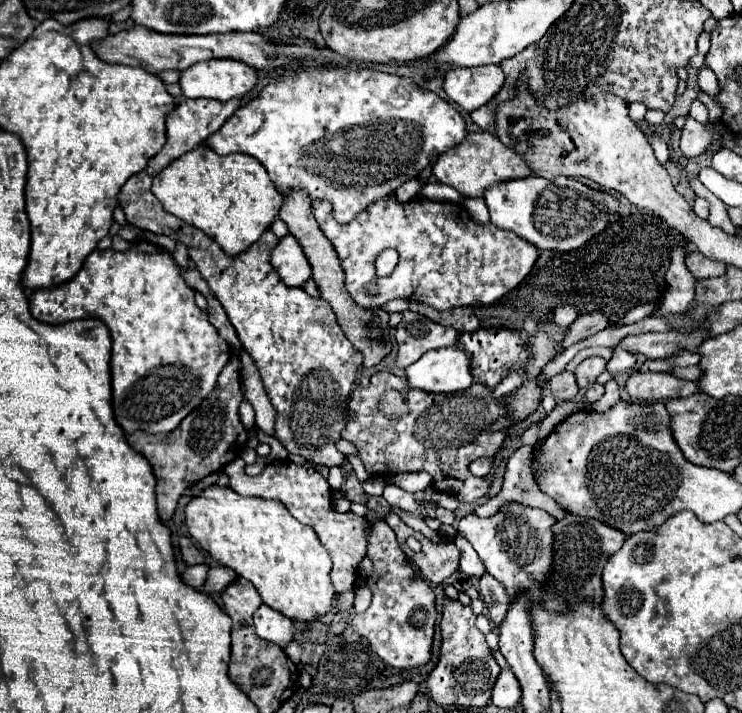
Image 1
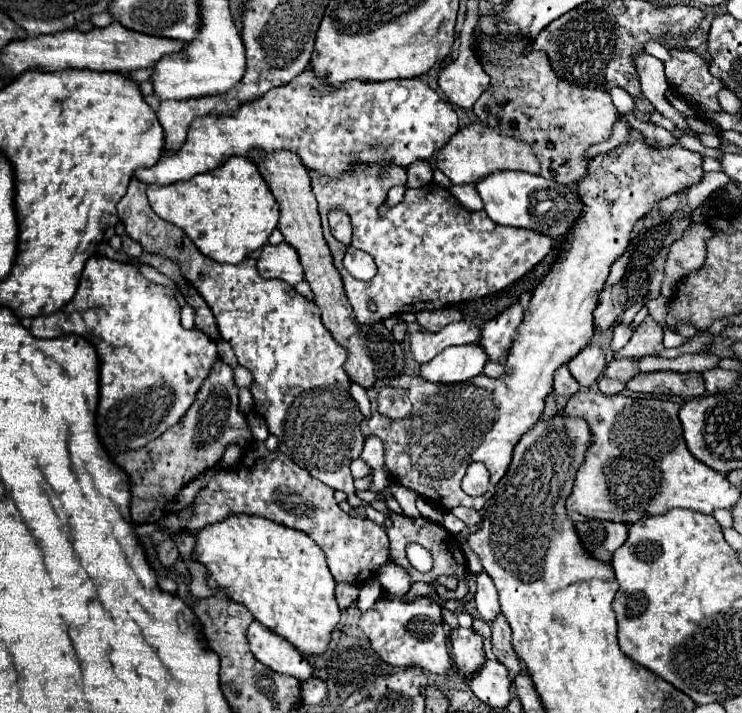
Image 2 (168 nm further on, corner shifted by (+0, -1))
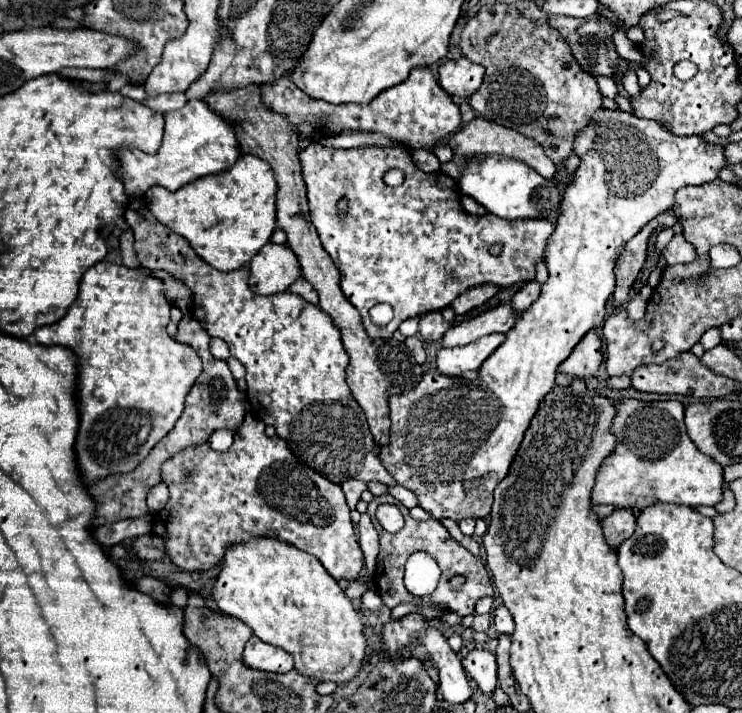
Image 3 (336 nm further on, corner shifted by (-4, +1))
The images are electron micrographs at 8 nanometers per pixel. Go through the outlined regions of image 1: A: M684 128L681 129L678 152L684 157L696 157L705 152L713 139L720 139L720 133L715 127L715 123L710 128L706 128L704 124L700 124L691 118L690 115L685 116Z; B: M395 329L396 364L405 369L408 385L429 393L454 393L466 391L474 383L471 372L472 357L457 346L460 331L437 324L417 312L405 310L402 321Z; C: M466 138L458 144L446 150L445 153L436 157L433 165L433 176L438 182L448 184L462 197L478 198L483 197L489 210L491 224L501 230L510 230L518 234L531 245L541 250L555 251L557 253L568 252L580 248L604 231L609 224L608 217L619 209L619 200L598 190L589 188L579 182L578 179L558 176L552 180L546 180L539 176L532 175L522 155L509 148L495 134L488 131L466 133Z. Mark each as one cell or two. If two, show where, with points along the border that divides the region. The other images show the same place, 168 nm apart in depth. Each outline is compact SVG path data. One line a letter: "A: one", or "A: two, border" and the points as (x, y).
A: one
B: two, border (456, 345), (429, 349), (416, 361), (404, 368)
C: two, border (531, 175), (493, 183), (483, 192), (483, 196)

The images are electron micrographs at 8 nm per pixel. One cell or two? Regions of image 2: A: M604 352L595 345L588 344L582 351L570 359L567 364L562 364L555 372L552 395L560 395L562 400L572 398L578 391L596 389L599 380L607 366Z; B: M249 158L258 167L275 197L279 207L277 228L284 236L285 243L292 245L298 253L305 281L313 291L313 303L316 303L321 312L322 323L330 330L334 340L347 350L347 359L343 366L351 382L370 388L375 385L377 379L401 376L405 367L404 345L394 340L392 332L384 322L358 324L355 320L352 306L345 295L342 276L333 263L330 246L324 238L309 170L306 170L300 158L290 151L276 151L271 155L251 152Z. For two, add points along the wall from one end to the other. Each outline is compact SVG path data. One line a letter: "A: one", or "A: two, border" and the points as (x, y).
A: two, border (567, 363), (569, 372), (581, 389)
B: one

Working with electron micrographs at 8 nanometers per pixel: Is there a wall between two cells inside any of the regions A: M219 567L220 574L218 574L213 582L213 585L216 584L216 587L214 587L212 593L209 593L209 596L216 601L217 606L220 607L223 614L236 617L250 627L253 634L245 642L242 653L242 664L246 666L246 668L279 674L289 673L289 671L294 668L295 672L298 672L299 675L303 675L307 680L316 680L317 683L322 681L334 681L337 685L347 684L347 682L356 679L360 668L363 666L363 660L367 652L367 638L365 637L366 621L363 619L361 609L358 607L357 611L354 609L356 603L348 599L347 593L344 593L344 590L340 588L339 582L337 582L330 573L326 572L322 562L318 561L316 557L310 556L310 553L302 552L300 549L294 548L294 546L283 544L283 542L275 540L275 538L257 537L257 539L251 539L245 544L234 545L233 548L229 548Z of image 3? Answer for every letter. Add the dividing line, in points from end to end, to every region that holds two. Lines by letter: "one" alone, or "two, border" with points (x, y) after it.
A: two, border (253, 634), (269, 644), (283, 648), (290, 655), (293, 667)

